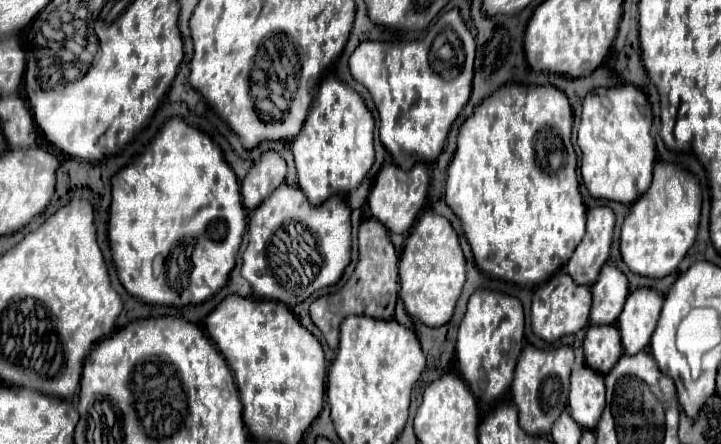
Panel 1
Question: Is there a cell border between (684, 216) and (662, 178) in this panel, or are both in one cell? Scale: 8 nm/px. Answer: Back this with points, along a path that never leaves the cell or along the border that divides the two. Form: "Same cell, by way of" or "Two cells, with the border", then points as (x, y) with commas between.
Same cell, by way of (663, 209)

